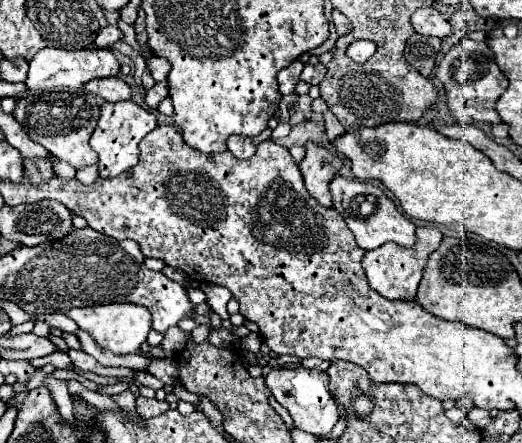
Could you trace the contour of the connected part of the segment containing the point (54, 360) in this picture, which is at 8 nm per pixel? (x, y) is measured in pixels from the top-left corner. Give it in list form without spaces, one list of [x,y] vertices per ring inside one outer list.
[[[58,351],[50,355],[40,357],[40,359],[34,359],[34,361],[32,361],[32,365],[34,365],[34,367],[36,367],[37,369],[46,364],[51,364],[56,369],[69,370],[72,362],[67,353]]]

